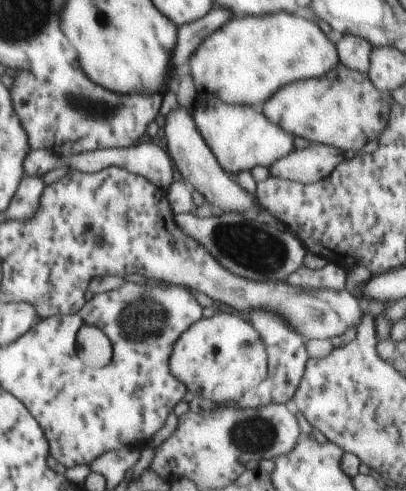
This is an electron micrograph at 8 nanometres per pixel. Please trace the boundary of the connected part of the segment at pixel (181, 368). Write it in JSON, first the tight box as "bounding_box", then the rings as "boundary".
{"bounding_box":[168,313,268,404],"boundary":[[[234,313],[200,318],[175,341],[168,362],[170,373],[193,395],[218,404],[238,401],[267,376],[268,350],[262,334],[248,319]]]}

